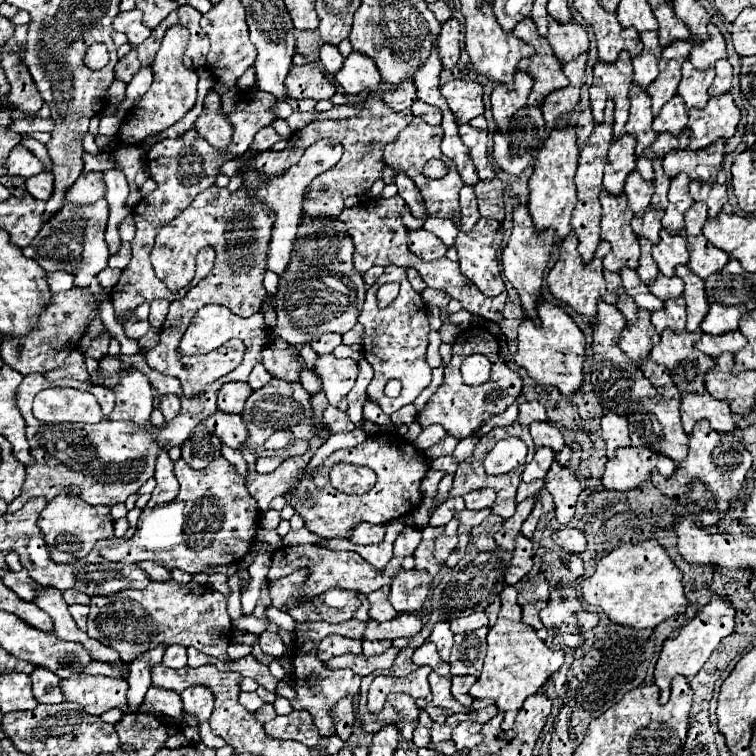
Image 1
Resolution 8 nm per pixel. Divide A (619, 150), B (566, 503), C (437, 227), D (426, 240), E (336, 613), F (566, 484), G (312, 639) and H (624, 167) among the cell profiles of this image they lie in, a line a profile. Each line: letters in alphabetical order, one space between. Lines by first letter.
A H
B F
C
D
E
G

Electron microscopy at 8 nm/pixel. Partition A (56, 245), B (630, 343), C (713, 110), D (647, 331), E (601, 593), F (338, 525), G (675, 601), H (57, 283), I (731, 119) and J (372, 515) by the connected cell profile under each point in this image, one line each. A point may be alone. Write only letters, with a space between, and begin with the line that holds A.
A
B D
C I
E G
F J
H

